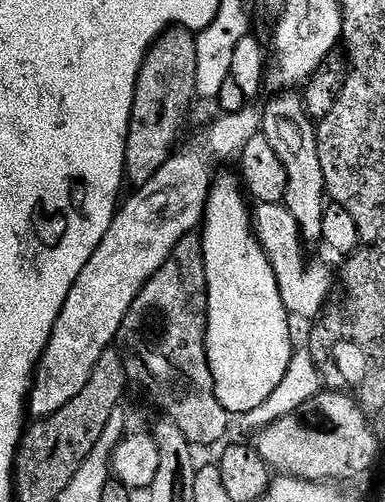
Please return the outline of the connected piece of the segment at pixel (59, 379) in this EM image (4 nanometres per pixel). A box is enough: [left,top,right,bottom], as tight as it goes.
[28,108,262,419]

